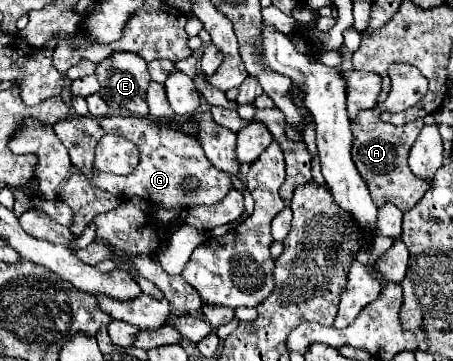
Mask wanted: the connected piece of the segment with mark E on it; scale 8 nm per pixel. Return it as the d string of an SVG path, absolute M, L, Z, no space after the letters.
M118 52L112 58L106 58L96 76L100 80L100 94L112 110L124 108L138 116L148 114L146 90L150 84L150 74L146 70L146 62L136 54Z

